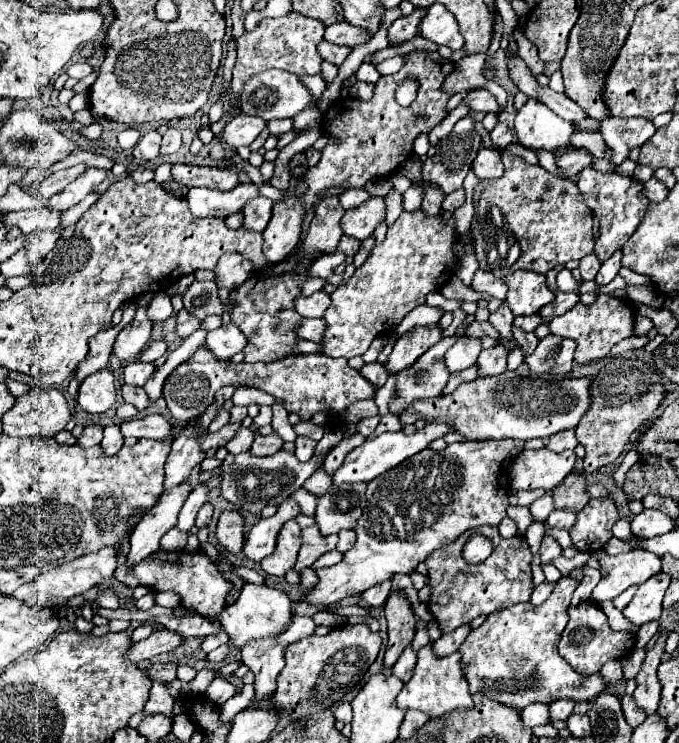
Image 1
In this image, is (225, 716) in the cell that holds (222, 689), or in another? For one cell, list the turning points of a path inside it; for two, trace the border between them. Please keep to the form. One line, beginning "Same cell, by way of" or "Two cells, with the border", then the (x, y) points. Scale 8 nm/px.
Two cells, with the border (219, 705), (243, 692)

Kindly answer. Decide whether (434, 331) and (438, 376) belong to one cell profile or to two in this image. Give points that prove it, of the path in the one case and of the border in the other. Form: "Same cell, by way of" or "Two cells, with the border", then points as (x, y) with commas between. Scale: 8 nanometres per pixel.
Two cells, with the border (396, 375), (401, 371), (407, 370), (407, 367), (412, 366), (426, 350), (429, 350), (443, 337)

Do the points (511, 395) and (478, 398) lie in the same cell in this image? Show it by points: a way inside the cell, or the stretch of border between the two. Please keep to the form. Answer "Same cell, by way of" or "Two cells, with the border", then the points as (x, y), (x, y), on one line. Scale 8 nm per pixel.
Same cell, by way of (494, 396)

